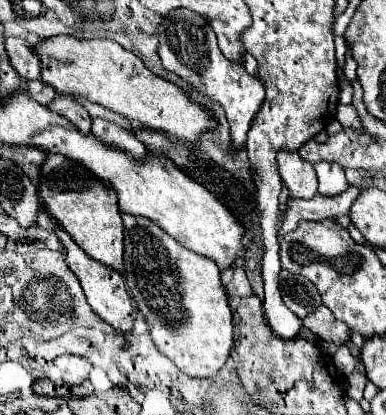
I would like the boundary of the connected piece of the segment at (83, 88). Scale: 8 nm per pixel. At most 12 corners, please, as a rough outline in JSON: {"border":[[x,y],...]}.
{"border":[[110,39],[32,45],[42,81],[196,141],[216,123]]}

